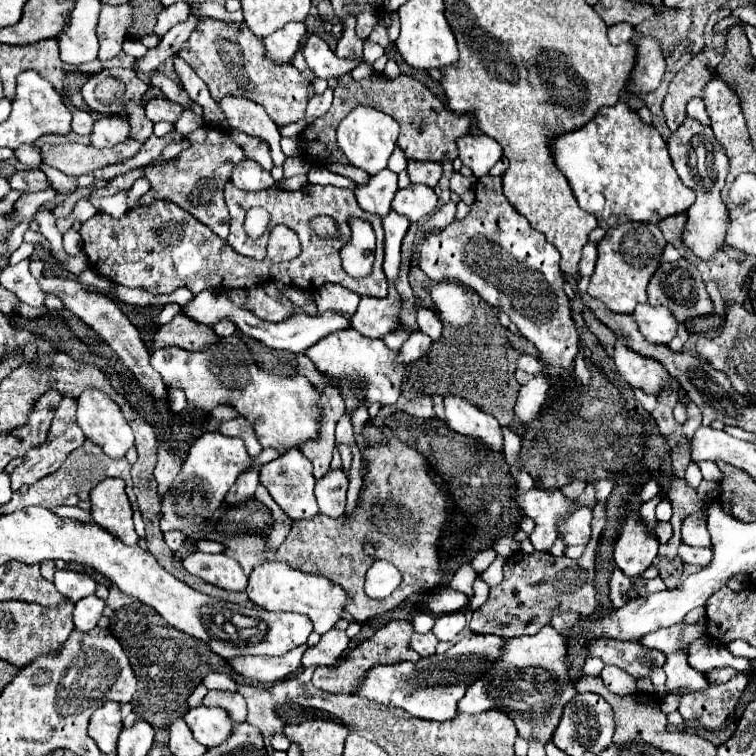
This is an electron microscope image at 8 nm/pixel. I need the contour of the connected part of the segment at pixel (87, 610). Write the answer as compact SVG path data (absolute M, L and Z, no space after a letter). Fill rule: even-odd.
M95 594L79 600L75 604L75 610L73 610L73 624L75 624L75 628L81 628L83 632L95 628L97 620L103 614L103 608L105 608L105 600L101 600Z

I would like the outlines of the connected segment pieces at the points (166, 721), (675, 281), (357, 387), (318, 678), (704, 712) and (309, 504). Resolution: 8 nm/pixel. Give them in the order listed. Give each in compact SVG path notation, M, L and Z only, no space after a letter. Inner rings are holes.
M133 602L133 604L117 610L111 616L109 630L121 642L123 648L125 646L137 648L141 652L139 660L143 660L143 656L145 656L143 670L135 670L139 688L137 688L131 704L133 704L137 716L147 718L147 722L155 730L169 726L173 720L177 720L177 716L183 716L189 710L189 706L187 706L189 694L209 672L213 672L213 670L233 672L233 668L229 668L227 660L219 658L205 642L195 640L189 634L177 632L165 620L161 620L161 616L157 612L153 612L153 608L149 608L141 602ZM177 676L187 676L187 680L193 680L193 682L177 682Z
M679 258L673 264L661 264L651 276L651 282L647 286L647 296L649 296L649 304L667 306L679 322L685 322L687 318L695 318L695 316L713 314L713 302L705 290L705 282L701 280L699 270L693 264L689 264L685 258Z
M347 328L343 332L333 332L333 336L327 336L305 354L313 360L313 364L317 364L317 368L321 368L321 372L333 376L333 384L337 384L345 396L347 412L353 412L359 400L367 400L369 404L381 402L385 406L397 402L401 394L401 378L405 368L397 364L399 350L391 350L383 340L369 340L357 330Z
M391 620L389 624L385 624L383 628L379 628L371 638L363 640L359 646L355 646L341 664L337 666L317 666L315 674L313 674L313 684L325 692L333 692L333 694L353 694L357 690L357 684L365 678L365 672L377 664L395 664L401 660L411 660L417 662L421 656L417 656L417 652L409 646L411 634L413 634L413 626L405 620Z
M737 672L725 684L711 682L701 692L685 694L679 702L679 714L685 720L697 720L707 730L717 730L733 714L747 684L749 684L747 672Z
M291 448L287 450L283 456L279 456L277 460L265 464L261 468L261 482L267 486L269 494L273 496L273 500L285 510L285 514L289 514L293 520L301 520L301 518L309 518L315 516L319 512L315 496L313 496L313 486L315 486L315 478L311 474L311 464L309 460L301 454L299 448Z

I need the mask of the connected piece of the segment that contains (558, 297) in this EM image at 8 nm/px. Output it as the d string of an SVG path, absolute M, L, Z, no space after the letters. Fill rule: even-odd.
M481 176L475 182L475 202L463 220L451 222L441 232L425 238L419 250L419 268L433 280L455 280L475 290L485 302L509 314L521 336L531 340L553 378L569 376L577 356L577 328L571 318L571 302L563 292L559 250L531 228L501 192L501 180Z

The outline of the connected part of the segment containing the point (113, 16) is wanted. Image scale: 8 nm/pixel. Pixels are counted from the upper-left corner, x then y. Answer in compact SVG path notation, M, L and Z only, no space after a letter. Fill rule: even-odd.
M101 6L97 38L99 38L99 60L111 60L121 52L121 44L125 40L127 28L131 24L131 6Z

